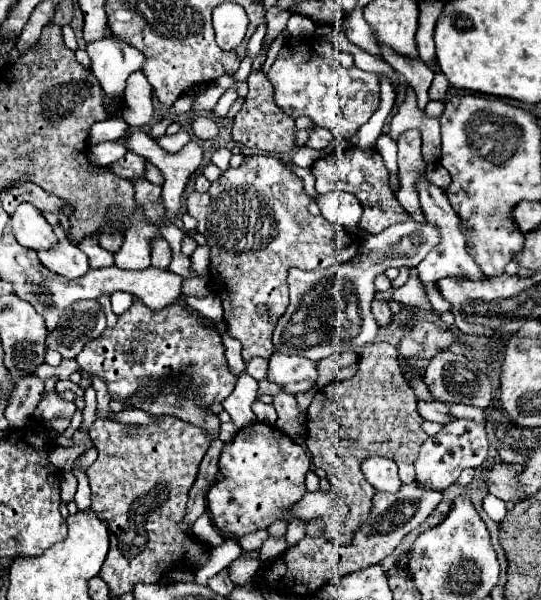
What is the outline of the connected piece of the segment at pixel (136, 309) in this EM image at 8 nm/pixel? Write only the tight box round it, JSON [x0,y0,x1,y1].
[75,297,237,409]

